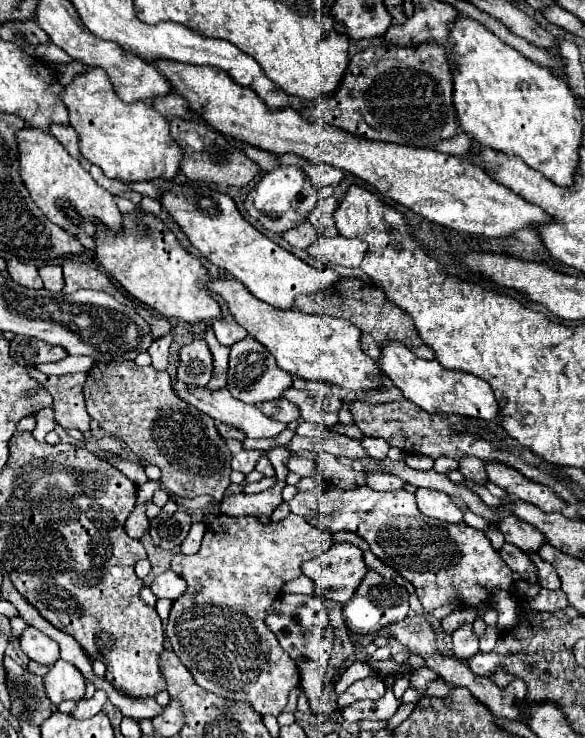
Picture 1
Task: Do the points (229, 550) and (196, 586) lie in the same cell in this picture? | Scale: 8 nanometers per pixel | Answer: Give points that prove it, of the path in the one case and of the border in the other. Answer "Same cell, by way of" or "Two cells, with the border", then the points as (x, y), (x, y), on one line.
Same cell, by way of (189, 578)

